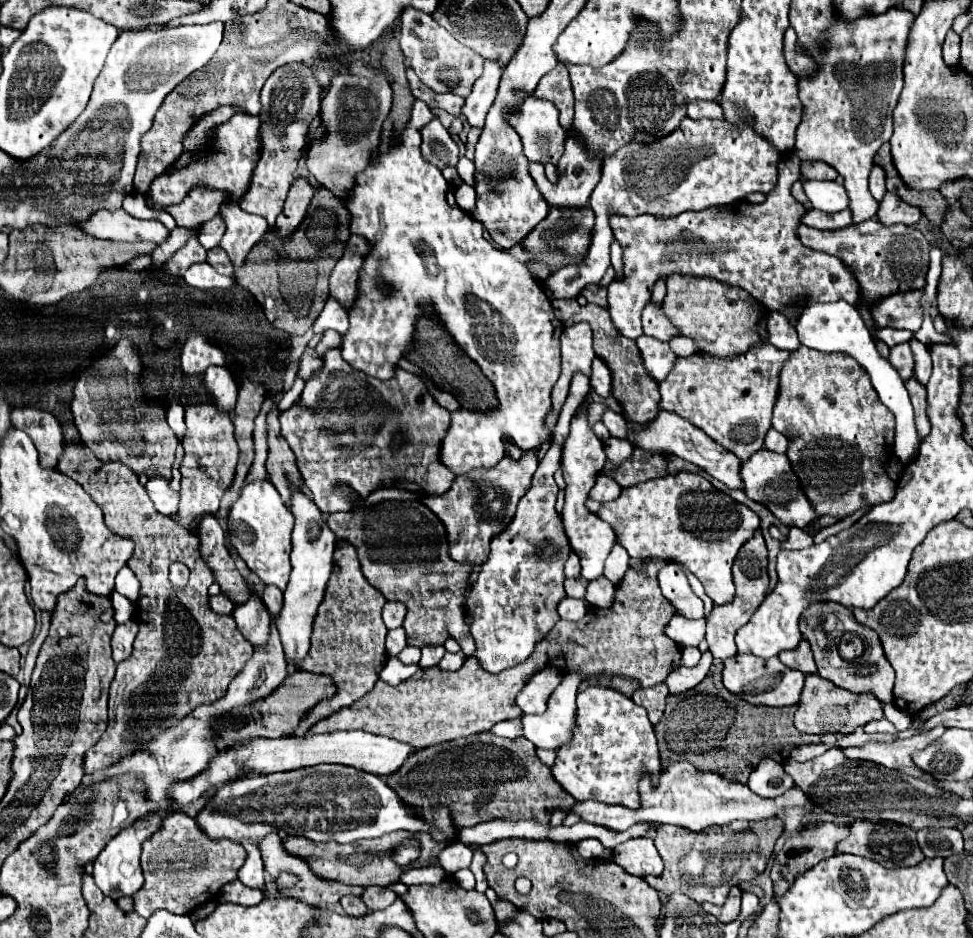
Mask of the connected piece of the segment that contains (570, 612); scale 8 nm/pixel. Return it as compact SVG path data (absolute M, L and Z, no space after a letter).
M564 597L558 605L558 613L562 619L566 621L580 621L590 609L590 603L584 599L572 599L572 597Z

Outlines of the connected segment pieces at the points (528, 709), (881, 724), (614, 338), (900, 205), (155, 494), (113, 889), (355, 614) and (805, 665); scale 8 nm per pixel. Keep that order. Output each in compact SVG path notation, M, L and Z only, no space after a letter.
M556 667L539 671L516 695L516 705L522 709L524 715L542 714L546 710L548 697L563 678L563 672L554 668Z
M884 717L884 719L880 719L880 721L870 721L866 727L864 727L864 731L872 731L872 729L876 729L874 733L890 733L890 735L898 735L898 729Z
M566 299L566 301L552 301L552 309L554 315L564 321L564 325L574 325L578 321L588 321L592 325L592 331L596 335L596 355L606 361L610 373L612 373L612 397L616 401L620 401L622 405L622 415L626 421L638 423L638 425L646 425L650 421L654 421L654 417L658 415L660 407L660 393L658 393L658 383L652 381L652 377L646 377L646 371L642 369L642 361L638 359L638 347L632 339L624 339L618 331L614 331L614 325L610 323L610 317L606 313L604 307L598 305L578 305L574 299Z
M886 193L884 199L880 201L880 209L878 209L878 221L882 225L916 225L922 217L920 209L910 207L908 203L904 203L902 199L898 199L894 193Z
M150 477L146 483L146 489L160 513L178 513L180 495L172 491L168 477Z
M158 811L158 813L154 813L154 817L146 817L146 819L138 821L138 825L124 829L120 835L110 839L106 849L96 857L94 881L96 881L98 889L102 893L106 893L110 899L118 901L120 897L132 897L144 885L144 877L142 877L142 869L140 869L140 849L142 849L142 843L148 837L152 837L152 833L160 827L164 817L166 817L166 813Z
M338 543L332 563L338 565L338 571L332 573L330 581L326 583L322 605L318 607L318 613L314 617L310 653L306 659L298 661L298 669L328 675L334 685L338 685L338 693L330 701L320 701L318 705L314 705L314 709L310 709L310 713L302 719L302 725L298 725L292 737L306 735L306 731L316 721L330 717L330 713L336 713L336 709L352 705L362 695L366 695L378 681L380 671L388 661L388 653L384 647L388 629L382 621L382 607L386 603L386 597L366 581L360 571L356 549L350 543Z
M806 639L796 649L782 651L778 657L780 657L780 661L784 665L788 665L790 669L798 669L804 675L816 673L816 663L814 663L814 657L812 657L812 649L810 649L810 645L808 645Z

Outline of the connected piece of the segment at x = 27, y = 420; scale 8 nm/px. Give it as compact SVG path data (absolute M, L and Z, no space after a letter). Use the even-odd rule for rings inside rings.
M20 407L20 409L12 409L10 419L16 429L22 429L30 435L32 443L40 453L40 465L56 467L58 455L64 449L62 427L56 421L56 417L44 409Z

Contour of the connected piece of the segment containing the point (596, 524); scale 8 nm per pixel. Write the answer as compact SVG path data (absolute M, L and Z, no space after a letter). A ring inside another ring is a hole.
M584 407L576 409L572 421L570 421L570 433L562 443L562 473L564 473L564 481L568 485L565 490L565 503L562 510L562 527L564 533L570 541L572 551L580 557L580 565L582 565L582 577L592 581L596 577L602 575L604 571L604 561L610 553L610 549L614 547L614 531L608 523L604 523L600 517L594 517L594 513L590 513L584 507L584 501L588 499L588 491L592 489L598 473L602 471L606 461L606 453L602 441L596 437L596 433L592 431L590 423L588 423L588 411Z

